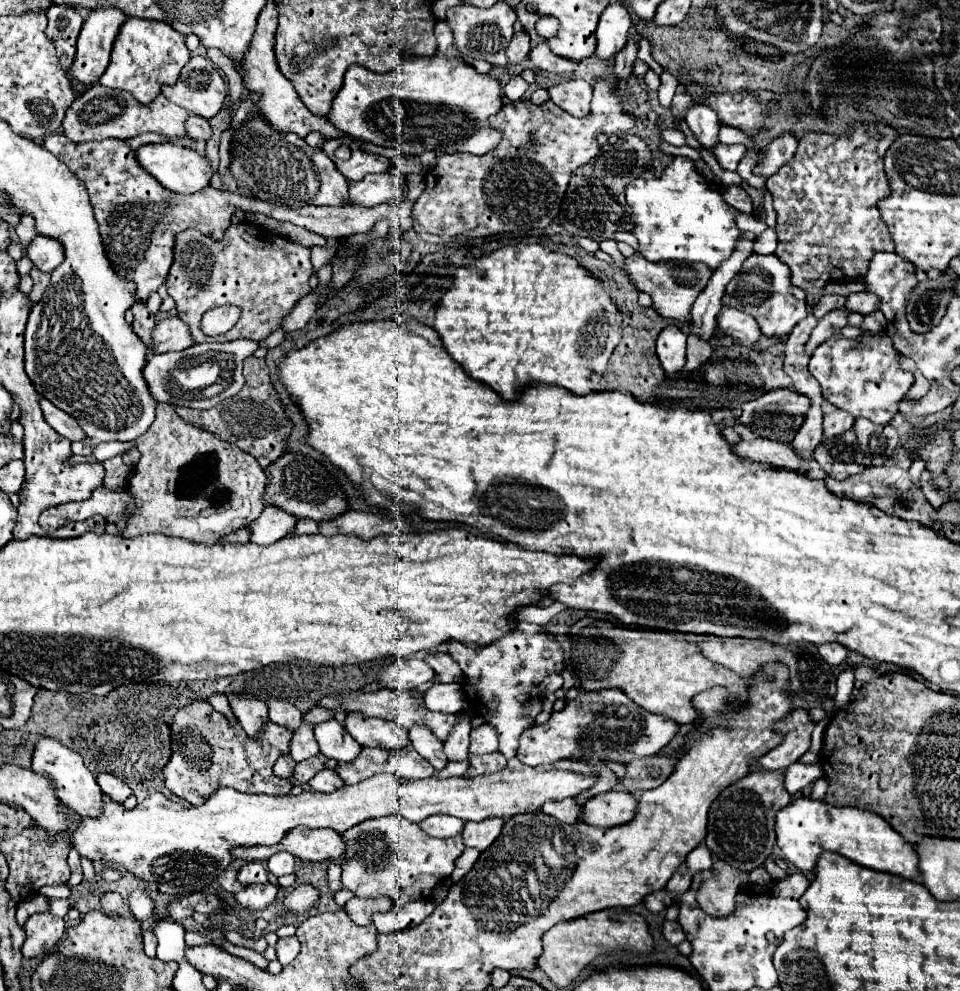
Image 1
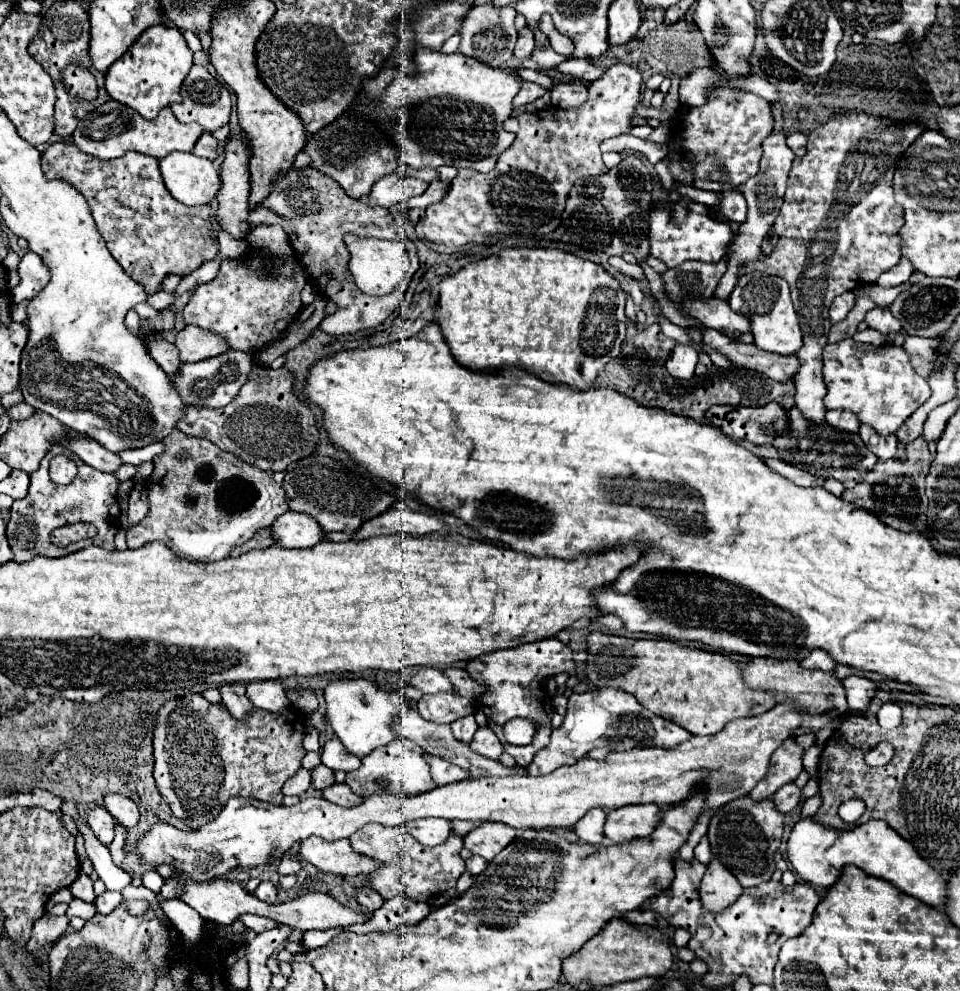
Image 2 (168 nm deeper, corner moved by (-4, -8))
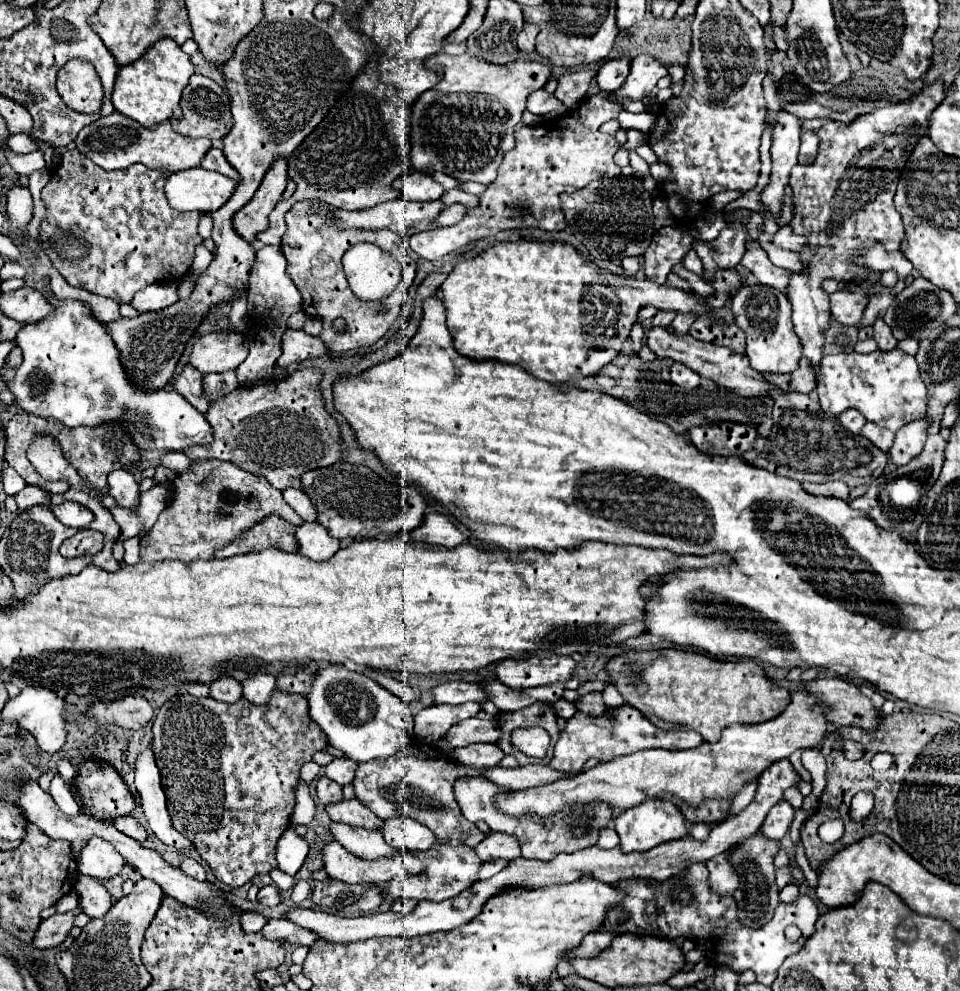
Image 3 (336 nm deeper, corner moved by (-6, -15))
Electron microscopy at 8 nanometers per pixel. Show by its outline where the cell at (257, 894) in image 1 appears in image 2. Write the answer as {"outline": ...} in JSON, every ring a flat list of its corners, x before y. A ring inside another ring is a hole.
{"outline":[[261,882,255,890,255,896,267,904,275,904,277,900,277,886,273,882]]}

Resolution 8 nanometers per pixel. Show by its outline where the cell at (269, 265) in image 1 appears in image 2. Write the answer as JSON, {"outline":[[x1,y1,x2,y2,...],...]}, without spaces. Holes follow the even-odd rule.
{"outline":[[253,258,239,262,223,260,217,278,201,284,195,290,191,302,183,312,183,320,185,324,193,324,227,336,227,342,233,350,261,350,265,344,277,340,277,336,281,336,295,322,295,316,303,306,299,294,307,284,307,278,299,264,295,266,295,270,295,278,289,280,283,276,269,276]]}

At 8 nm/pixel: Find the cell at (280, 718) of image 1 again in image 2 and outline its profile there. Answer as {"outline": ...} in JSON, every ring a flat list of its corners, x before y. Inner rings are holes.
{"outline":[[279,680,247,684,247,698,251,698,257,708,265,708,267,712,281,712,289,706,289,700]]}

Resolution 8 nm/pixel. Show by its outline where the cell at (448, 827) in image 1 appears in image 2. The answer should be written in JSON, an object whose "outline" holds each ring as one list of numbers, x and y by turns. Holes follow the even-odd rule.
{"outline":[[423,818,423,820,411,820,411,822,403,824,403,830,409,832,417,842,421,842,425,846,439,846,451,834,451,822]]}

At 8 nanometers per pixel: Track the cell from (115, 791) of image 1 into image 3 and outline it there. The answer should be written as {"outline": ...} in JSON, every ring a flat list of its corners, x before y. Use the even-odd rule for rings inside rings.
{"outline":[[125,815,125,817,121,817,121,819,113,819,113,825,115,825,119,831,123,831,125,835,129,835,129,837,141,841,141,843,143,843,145,837,147,837,145,827,143,827,137,819,133,819,131,815]]}

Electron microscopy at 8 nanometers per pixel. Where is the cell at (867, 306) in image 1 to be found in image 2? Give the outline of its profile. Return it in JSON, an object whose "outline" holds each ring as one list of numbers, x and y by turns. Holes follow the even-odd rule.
{"outline":[[873,308,873,312,867,314,865,318,867,326,873,328,873,330,879,330,883,334,895,334,901,330,901,324,899,320,895,320,895,316,891,316,889,308]]}

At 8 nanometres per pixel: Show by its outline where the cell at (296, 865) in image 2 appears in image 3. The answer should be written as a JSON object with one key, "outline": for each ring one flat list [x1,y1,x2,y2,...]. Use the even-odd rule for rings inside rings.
{"outline":[[287,829,277,841,277,863,279,863,279,869,287,875,297,875,307,853,309,853,307,841,295,835,293,829]]}

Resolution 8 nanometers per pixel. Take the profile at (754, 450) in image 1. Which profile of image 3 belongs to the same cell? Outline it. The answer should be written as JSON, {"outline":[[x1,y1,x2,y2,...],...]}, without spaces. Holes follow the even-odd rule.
{"outline":[[831,481,831,483,801,483,805,487,805,491,809,491,811,495,825,495,825,497,837,497,837,499,845,499,849,501,849,487,843,481]]}

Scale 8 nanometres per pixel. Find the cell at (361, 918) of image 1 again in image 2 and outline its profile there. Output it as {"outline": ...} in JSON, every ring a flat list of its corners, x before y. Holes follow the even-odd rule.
{"outline":[[355,886,357,894,355,900,363,906,365,912,375,912,375,908,381,908,383,898,373,890,373,888,363,888,363,886]]}

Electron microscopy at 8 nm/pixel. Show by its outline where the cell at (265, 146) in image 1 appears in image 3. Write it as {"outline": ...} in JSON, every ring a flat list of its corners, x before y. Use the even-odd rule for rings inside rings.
{"outline":[[303,199,303,201,293,203,293,207,285,213,287,231,281,239,281,249,289,263,289,277,301,291,305,313,309,317,317,317,323,321,323,331,319,337,327,345,329,351,349,351,349,349,369,347,375,341,379,341,389,331,393,321,399,317,405,295,409,287,413,285,417,263,409,257,405,249,405,241,399,233,393,233,389,229,387,231,357,231,357,229,337,227,335,223,329,223,329,219,325,219,325,211,329,209,335,211,335,207,329,207,327,203,321,203,319,199],[359,241,377,243,383,251,393,253,403,265,403,279,399,287,393,291,393,295,385,297,379,303,363,303,361,299,357,299,345,279,341,257,349,249,349,245,355,245],[337,317,345,319,347,323,345,331,333,329,333,319]]}

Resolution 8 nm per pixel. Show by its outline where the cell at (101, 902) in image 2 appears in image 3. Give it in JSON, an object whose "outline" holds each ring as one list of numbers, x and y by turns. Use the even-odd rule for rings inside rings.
{"outline":[[79,875,79,881,77,881,75,889,81,895,83,913,87,913,89,917,105,917,107,915,113,901,111,901,109,891,101,883,97,883,97,879]]}

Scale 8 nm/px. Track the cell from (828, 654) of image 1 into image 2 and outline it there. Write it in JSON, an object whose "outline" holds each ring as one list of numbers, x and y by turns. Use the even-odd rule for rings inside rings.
{"outline":[[811,652,803,662,803,668,813,668,813,670,823,670,823,672,833,672,835,668,835,660,831,660,831,656,827,656,827,652]]}

